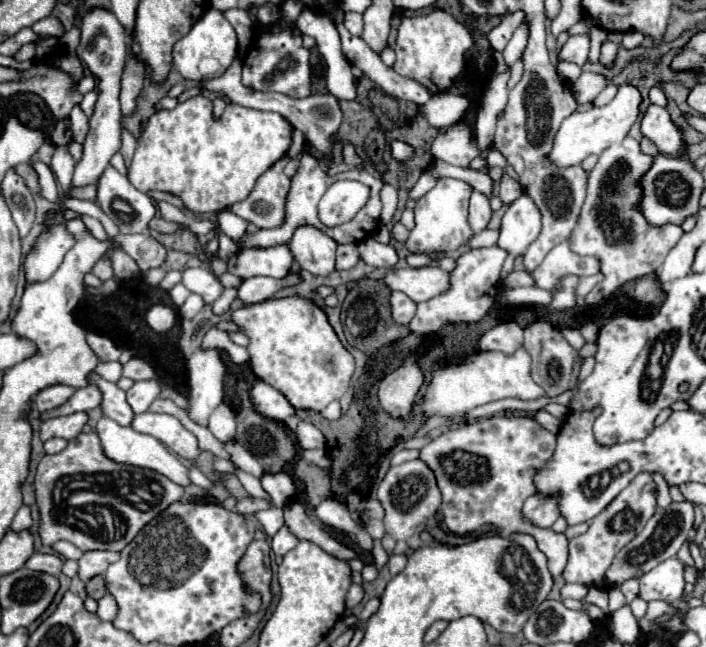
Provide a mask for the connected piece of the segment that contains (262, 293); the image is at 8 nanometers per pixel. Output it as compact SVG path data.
M288 274L282 280L276 278L268 278L268 276L254 276L254 278L246 278L242 282L242 286L238 288L238 300L244 304L256 304L262 300L272 298L276 292L280 292L286 286L298 284L298 276L296 274Z

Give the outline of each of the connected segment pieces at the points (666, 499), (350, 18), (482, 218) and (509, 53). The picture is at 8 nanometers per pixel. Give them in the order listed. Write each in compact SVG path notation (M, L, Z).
M652 474L652 476L656 480L656 484L658 484L658 506L666 508L672 502L670 494L668 494L668 486L666 486L666 482L664 482L664 478L660 474Z
M346 12L344 14L344 26L350 30L350 34L362 36L362 14L358 14L358 12Z
M474 190L472 198L470 198L470 228L484 230L488 226L490 218L492 218L492 208L488 204L488 198Z
M522 22L518 26L518 30L514 32L512 40L508 42L508 46L504 48L504 58L506 58L508 66L512 66L514 60L518 60L522 56L526 44L528 44L528 22Z

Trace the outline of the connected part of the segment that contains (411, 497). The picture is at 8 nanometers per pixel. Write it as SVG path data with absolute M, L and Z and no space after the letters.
M418 458L390 468L386 478L378 486L378 500L386 510L386 516L384 516L386 534L390 534L396 540L408 540L414 534L414 526L418 526L420 522L436 514L436 510L440 508L442 496L436 484L436 476L432 476L432 470L428 468L428 464L424 464Z

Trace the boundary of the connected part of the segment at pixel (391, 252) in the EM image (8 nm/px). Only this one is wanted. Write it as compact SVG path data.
M372 236L362 240L358 244L358 250L360 250L360 258L374 268L392 268L398 264L398 252L394 250L394 246L380 244Z

